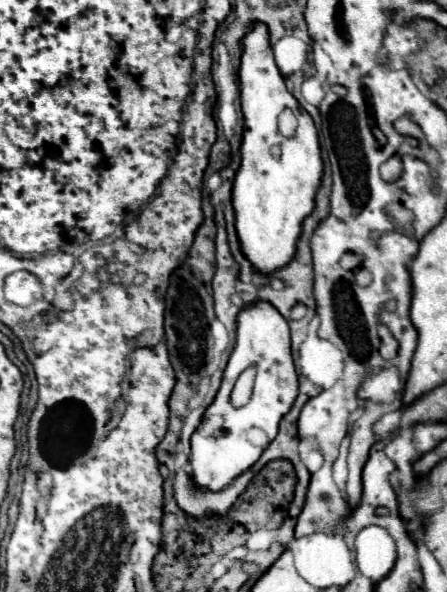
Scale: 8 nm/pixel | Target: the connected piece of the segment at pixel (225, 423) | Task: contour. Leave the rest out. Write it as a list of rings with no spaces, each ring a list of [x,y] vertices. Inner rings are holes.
[[[270,303],[250,305],[238,315],[236,347],[224,371],[222,387],[190,439],[190,475],[194,487],[202,491],[222,491],[236,477],[246,473],[260,459],[268,443],[276,437],[278,423],[290,411],[296,395],[298,377],[290,353],[290,329],[286,319]],[[248,367],[256,367],[254,393],[248,405],[234,409],[230,405],[230,391],[238,375]]]

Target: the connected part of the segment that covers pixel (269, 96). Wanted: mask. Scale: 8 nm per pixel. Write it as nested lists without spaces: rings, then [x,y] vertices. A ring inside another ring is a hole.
[[[254,23],[252,31],[248,31],[242,39],[242,47],[244,53],[238,79],[244,129],[240,167],[234,175],[232,187],[232,207],[242,253],[252,263],[256,273],[270,277],[296,257],[302,223],[316,209],[316,193],[322,185],[324,165],[314,121],[286,89],[284,77],[274,63],[274,53],[268,43],[268,29],[262,23]],[[284,109],[290,109],[298,119],[298,129],[292,139],[284,139],[276,131],[278,115]]]

